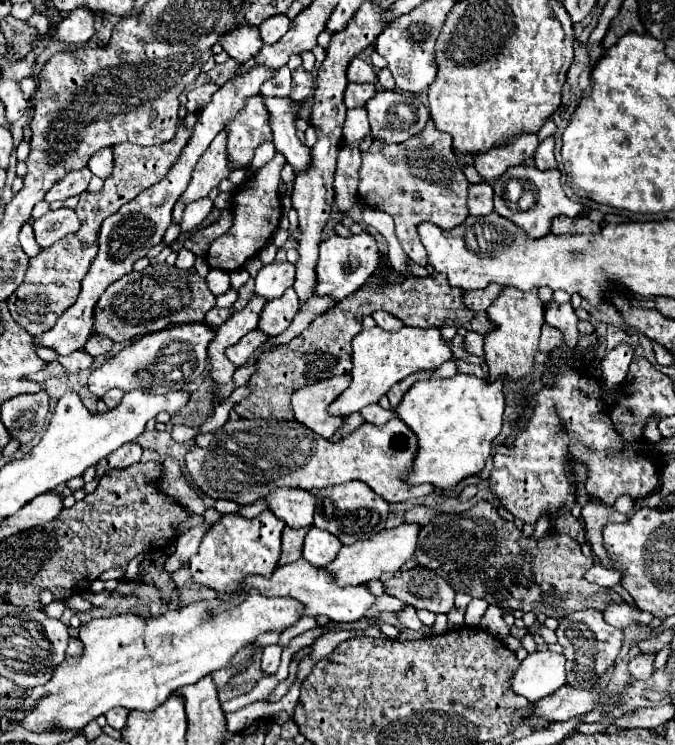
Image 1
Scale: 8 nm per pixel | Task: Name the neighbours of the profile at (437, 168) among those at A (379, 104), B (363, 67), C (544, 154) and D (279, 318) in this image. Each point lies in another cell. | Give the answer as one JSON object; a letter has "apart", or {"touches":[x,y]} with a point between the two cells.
{"A":{"touches":[402,141]},"B":"apart","C":"apart","D":"apart"}

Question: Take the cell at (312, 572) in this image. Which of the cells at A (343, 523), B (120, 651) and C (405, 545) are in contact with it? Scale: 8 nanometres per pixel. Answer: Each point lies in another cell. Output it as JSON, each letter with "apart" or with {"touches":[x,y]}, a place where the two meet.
{"A":"apart","B":{"touches":[277,596]},"C":{"touches":[339,584]}}

